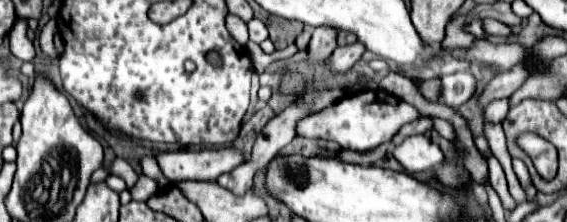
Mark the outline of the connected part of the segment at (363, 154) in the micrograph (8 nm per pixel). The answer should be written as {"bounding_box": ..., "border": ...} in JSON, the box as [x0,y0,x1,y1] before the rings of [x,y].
{"bounding_box":[337,141,391,165],"border":[[[391,141],[379,145],[377,149],[371,151],[341,151],[337,157],[343,159],[345,163],[359,163],[359,165],[373,165],[379,159],[383,159],[383,155],[391,149]]]}

